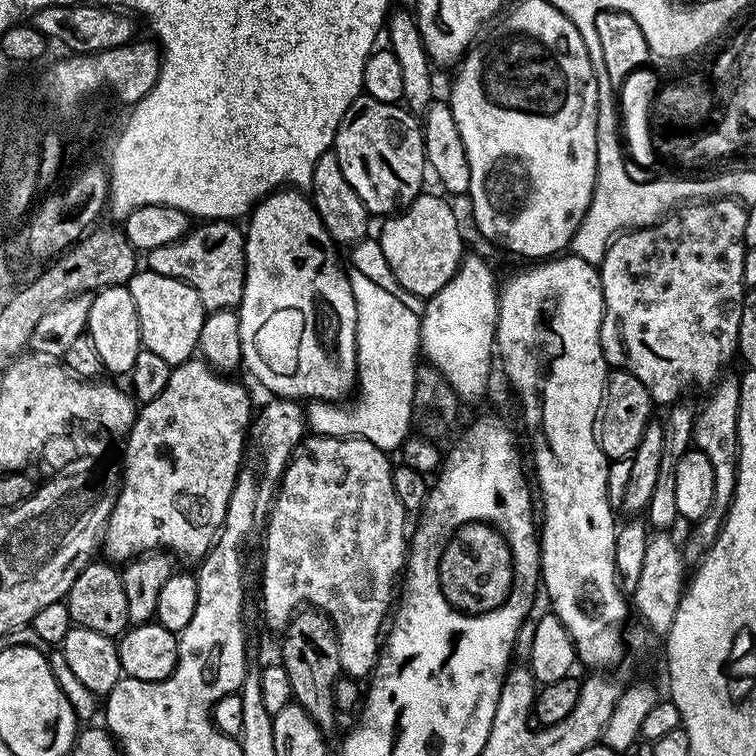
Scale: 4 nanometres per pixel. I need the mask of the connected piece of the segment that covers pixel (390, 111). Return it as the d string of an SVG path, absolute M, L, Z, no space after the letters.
M361 94L342 114L342 122L336 131L336 137L331 146L336 153L338 166L342 166L342 174L346 182L350 182L354 194L362 198L362 206L373 217L387 218L401 210L409 208L416 197L421 195L426 176L426 161L424 158L424 133L422 124L408 108L390 102L378 102L378 98L370 98Z

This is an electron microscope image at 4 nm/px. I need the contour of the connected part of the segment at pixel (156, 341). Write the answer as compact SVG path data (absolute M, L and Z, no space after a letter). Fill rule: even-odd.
M138 270L128 279L130 298L134 298L134 310L138 310L138 326L140 327L140 343L143 351L158 354L170 365L184 364L197 355L202 334L202 322L206 309L202 306L202 298L198 298L198 290L191 288L178 278L170 278L166 274Z

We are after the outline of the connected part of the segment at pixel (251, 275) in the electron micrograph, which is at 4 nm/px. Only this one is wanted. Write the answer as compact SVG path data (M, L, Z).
M277 190L270 196L264 197L255 208L252 209L246 220L246 231L244 234L244 257L246 258L246 282L242 302L238 309L240 317L240 337L242 338L243 367L265 388L272 392L276 398L304 398L300 396L313 396L316 402L347 401L348 395L353 395L357 387L357 363L356 363L356 314L354 295L351 294L350 282L345 265L340 265L336 257L338 251L332 236L326 229L322 218L316 212L311 199L300 190Z

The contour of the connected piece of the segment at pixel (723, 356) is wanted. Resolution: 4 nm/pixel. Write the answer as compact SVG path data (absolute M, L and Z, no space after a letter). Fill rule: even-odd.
M704 198L699 202L689 202L673 211L657 224L649 228L634 228L620 233L608 249L604 251L604 260L598 266L600 274L600 289L604 292L604 321L600 324L600 345L604 351L604 358L613 369L629 372L646 386L657 405L671 406L685 395L687 384L715 385L721 379L722 371L731 356L737 355L738 326L742 322L742 306L746 285L742 278L742 258L744 257L744 235L746 234L747 207L735 198Z

